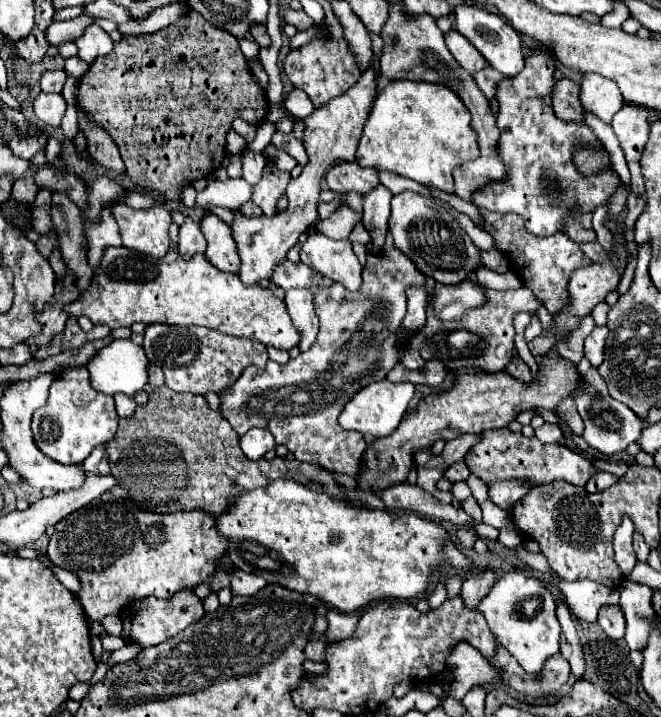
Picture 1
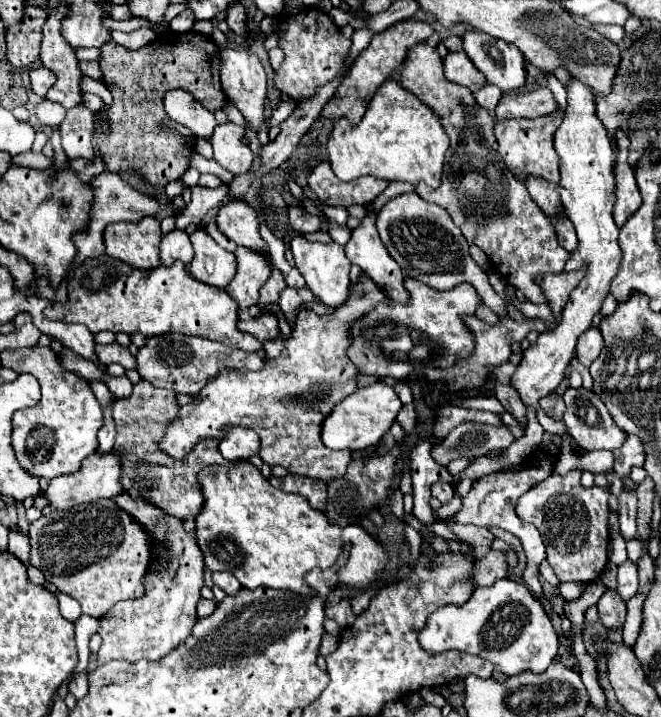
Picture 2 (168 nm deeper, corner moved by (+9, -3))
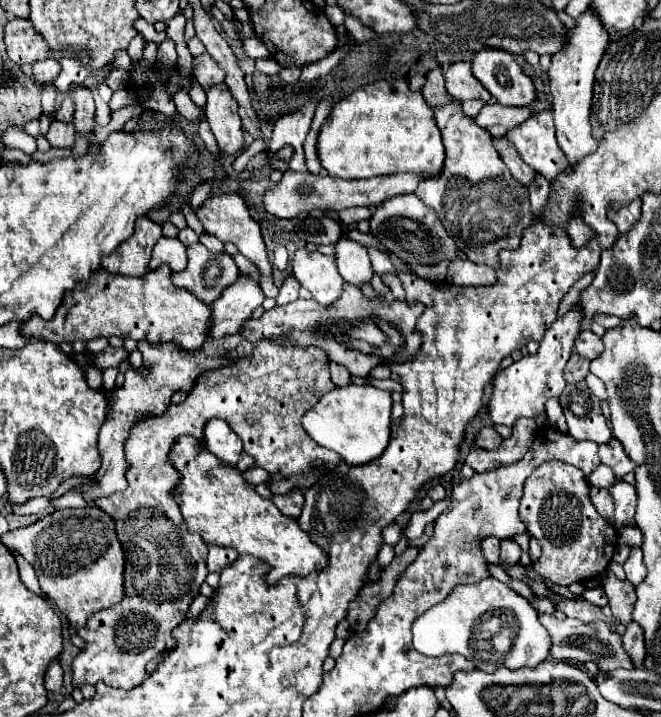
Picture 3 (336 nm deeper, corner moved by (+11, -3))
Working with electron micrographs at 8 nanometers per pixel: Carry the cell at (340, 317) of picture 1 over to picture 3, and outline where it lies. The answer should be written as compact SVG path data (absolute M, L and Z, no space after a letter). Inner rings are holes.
M260 341L260 345L254 347L252 355L236 357L232 365L202 373L186 401L166 407L160 415L142 417L136 421L136 425L132 425L130 437L126 441L128 489L94 501L96 507L100 507L114 519L116 533L124 549L124 599L122 603L92 615L86 627L78 629L78 635L82 637L86 647L72 661L74 687L80 687L84 683L96 685L98 681L122 689L140 685L146 677L146 665L150 661L160 661L168 651L176 649L172 631L186 619L188 605L200 593L200 585L208 575L206 543L200 537L188 533L176 501L168 497L168 489L172 489L172 481L176 481L176 473L172 473L172 469L168 469L168 461L164 461L168 449L172 449L172 437L190 434L198 439L197 434L204 431L204 421L208 421L208 417L220 417L228 425L232 425L234 433L244 441L244 451L248 451L248 455L254 457L256 465L266 469L268 473L284 473L286 477L294 473L306 473L312 471L314 459L326 461L328 469L334 469L340 463L340 457L320 447L302 427L302 415L334 387L336 385L330 383L328 357L324 357L320 349L292 349L280 347L278 341Z

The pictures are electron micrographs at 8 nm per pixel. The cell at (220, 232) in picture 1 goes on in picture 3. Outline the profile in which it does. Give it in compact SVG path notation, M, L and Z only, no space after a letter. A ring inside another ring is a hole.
M202 243L188 247L188 265L184 271L172 275L172 283L178 289L188 289L202 303L210 305L228 289L240 271L228 253L210 253Z

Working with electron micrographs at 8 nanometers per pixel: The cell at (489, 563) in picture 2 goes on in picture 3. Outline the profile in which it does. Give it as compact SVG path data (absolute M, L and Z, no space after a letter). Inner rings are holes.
M502 539L502 549L500 549L500 555L502 555L502 563L504 565L514 565L520 561L520 555L522 555L522 549L516 541L512 539Z

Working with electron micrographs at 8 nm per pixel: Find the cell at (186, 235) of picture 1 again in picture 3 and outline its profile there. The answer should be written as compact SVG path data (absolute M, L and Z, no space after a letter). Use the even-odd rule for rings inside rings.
M160 237L154 253L152 253L152 267L158 267L162 263L166 263L174 273L182 271L186 267L186 247L180 243L180 239L166 239Z

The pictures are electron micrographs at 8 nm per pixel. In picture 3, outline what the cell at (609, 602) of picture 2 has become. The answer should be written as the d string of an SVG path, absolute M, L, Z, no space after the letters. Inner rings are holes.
M610 569L602 575L602 587L610 599L610 607L612 607L612 615L628 625L632 621L632 605L636 601L636 593L634 593L634 585L630 581L620 581Z

